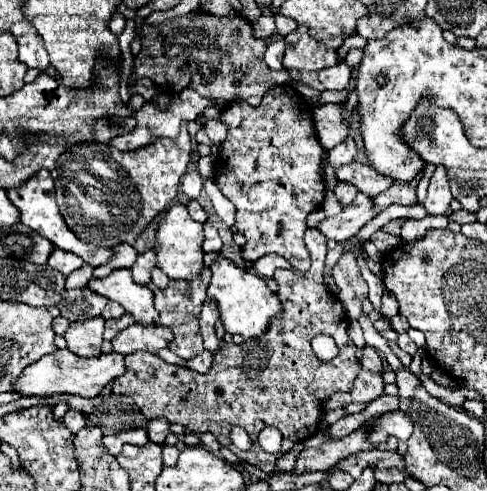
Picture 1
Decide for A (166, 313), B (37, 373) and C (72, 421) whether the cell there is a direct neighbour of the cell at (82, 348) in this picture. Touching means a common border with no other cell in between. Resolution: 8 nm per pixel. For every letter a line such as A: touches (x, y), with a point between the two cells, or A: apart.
A: apart
B: touches (82, 356)
C: apart

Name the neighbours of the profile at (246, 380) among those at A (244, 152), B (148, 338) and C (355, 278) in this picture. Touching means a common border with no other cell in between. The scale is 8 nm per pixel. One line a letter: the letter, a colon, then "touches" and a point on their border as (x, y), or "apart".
A: touches (308, 253)
B: touches (141, 352)
C: touches (342, 307)

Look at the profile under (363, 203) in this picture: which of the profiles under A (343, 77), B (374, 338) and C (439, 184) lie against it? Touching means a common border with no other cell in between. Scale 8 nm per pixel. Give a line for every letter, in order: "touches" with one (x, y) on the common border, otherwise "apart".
A: apart
B: apart
C: apart

